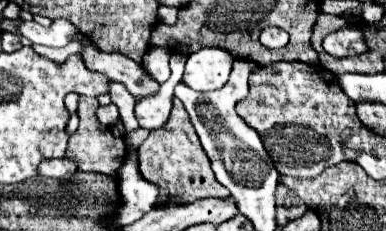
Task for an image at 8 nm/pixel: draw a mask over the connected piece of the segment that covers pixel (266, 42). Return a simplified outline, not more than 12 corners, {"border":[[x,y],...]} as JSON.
{"border":[[277,27],[260,32],[260,42],[269,49],[278,48]]}

